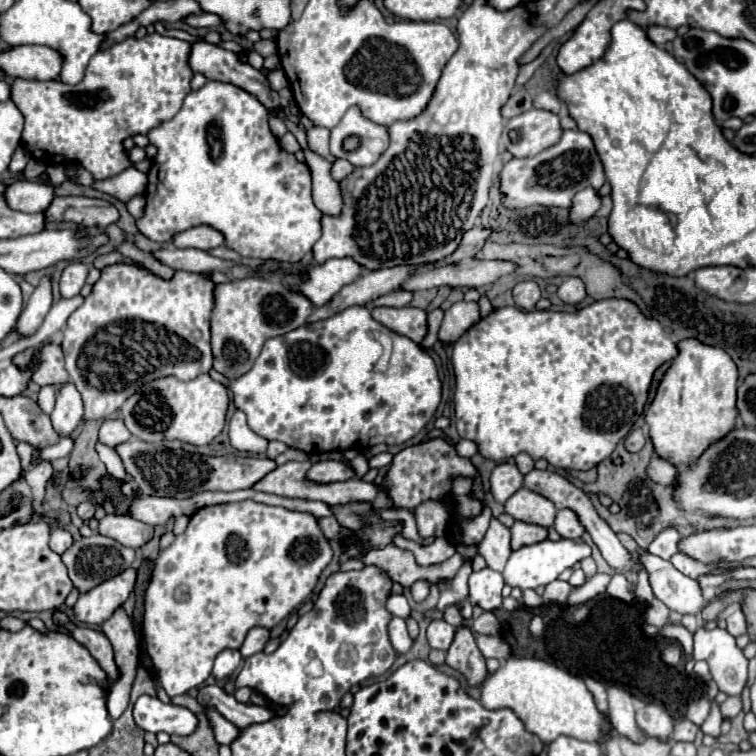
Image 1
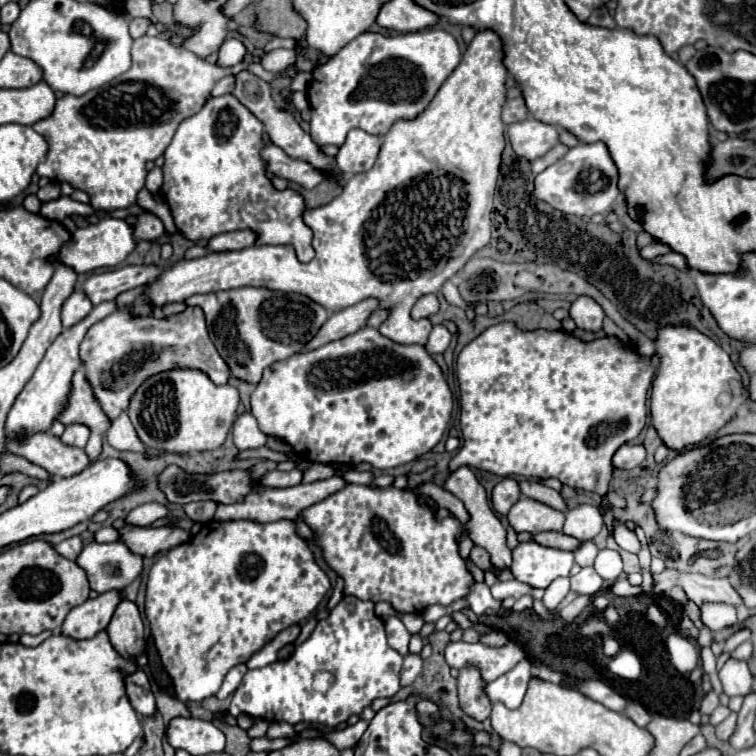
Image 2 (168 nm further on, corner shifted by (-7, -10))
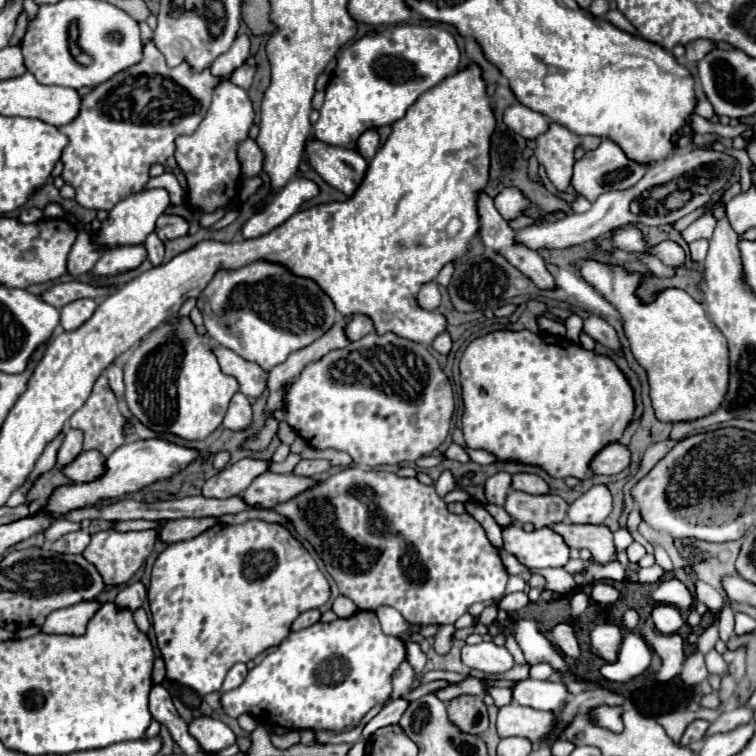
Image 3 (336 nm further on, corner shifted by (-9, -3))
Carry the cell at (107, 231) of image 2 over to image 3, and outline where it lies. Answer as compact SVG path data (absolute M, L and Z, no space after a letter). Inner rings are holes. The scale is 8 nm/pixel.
M148 189L120 201L110 213L108 219L102 221L102 229L98 229L98 245L102 247L120 247L120 245L142 245L146 237L152 233L156 219L168 207L170 197L166 189Z

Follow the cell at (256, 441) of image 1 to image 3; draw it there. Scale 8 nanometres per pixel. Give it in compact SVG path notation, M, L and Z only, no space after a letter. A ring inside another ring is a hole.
M236 393L230 401L230 407L228 407L228 413L226 413L222 425L230 431L246 431L250 427L250 423L252 423L250 401L246 395Z

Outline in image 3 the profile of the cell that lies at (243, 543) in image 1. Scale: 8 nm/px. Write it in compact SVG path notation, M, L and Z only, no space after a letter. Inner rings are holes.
M250 519L250 521L240 523L240 525L216 523L206 533L200 533L194 539L178 541L178 543L168 545L158 555L158 559L156 559L154 567L152 567L152 581L150 581L150 587L148 587L148 603L150 603L150 613L152 613L152 627L154 627L154 633L156 633L158 649L162 653L164 663L166 663L166 677L172 679L172 681L178 681L180 685L186 685L186 687L194 689L200 695L208 695L208 693L220 691L222 681L224 681L228 669L234 663L248 663L250 659L260 655L264 649L268 649L272 645L278 645L282 639L288 637L290 625L292 625L292 621L300 613L316 609L316 607L324 605L328 599L330 599L330 585L328 585L324 573L318 569L316 561L304 549L304 545L298 539L294 539L294 535L286 527L282 527L278 523L266 523L266 521L260 521L260 519Z

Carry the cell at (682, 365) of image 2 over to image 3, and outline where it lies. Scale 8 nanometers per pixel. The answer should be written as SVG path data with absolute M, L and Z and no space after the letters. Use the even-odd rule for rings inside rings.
M586 261L580 267L582 277L610 301L624 319L624 331L630 341L630 351L636 361L648 371L650 397L654 413L660 421L696 421L722 405L728 389L728 345L726 337L712 327L702 305L682 289L666 289L654 303L642 305L636 297L638 273L628 273L622 267Z

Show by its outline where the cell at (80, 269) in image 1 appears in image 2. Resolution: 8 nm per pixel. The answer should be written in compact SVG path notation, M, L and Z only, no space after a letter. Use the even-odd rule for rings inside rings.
M74 292L62 306L62 326L70 328L78 324L82 318L88 316L90 310L92 310L92 302L82 292Z

